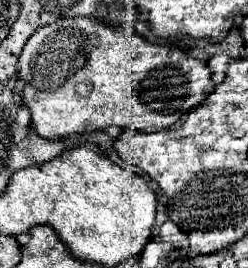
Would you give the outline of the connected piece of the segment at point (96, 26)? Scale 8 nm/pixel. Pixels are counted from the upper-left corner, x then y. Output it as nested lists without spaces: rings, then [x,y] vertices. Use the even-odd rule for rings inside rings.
[[[86,16],[62,18],[34,32],[26,42],[20,60],[20,78],[24,80],[22,100],[28,104],[32,124],[38,136],[56,140],[68,134],[106,130],[108,126],[134,128],[140,132],[158,132],[178,122],[186,112],[196,108],[214,92],[212,74],[204,60],[188,56],[180,46],[150,44],[134,32],[132,24],[108,26]]]

